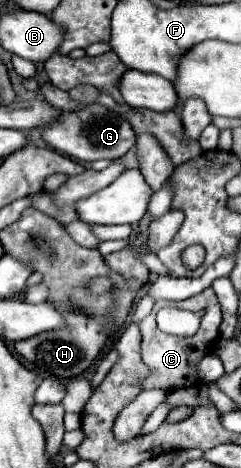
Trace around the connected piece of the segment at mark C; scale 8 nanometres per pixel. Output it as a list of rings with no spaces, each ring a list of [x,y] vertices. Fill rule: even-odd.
[[[206,288],[204,292],[186,298],[182,302],[170,302],[170,300],[158,300],[150,312],[150,316],[146,316],[138,326],[140,326],[140,334],[142,334],[142,362],[152,370],[154,378],[144,380],[146,388],[160,388],[164,392],[174,392],[174,390],[182,390],[182,388],[194,388],[198,386],[198,364],[200,360],[210,354],[220,338],[220,324],[222,324],[222,310],[218,304],[218,296],[214,296],[212,288]],[[164,306],[174,306],[174,308],[182,308],[182,310],[190,310],[190,312],[200,312],[206,310],[206,314],[202,316],[202,324],[200,330],[196,332],[196,336],[190,338],[176,338],[176,336],[168,336],[164,332],[158,330],[156,326],[156,312]]]

